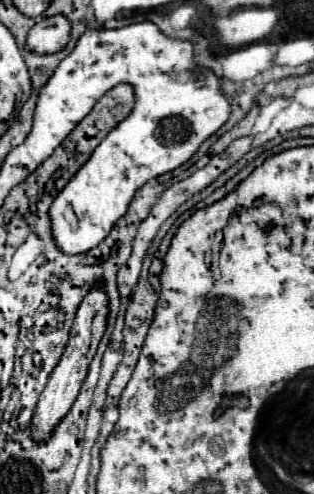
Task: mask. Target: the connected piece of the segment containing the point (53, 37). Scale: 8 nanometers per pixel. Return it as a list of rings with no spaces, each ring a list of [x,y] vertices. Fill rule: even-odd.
[[[50,16],[30,28],[26,46],[38,54],[60,52],[70,40],[70,22],[64,16]]]

